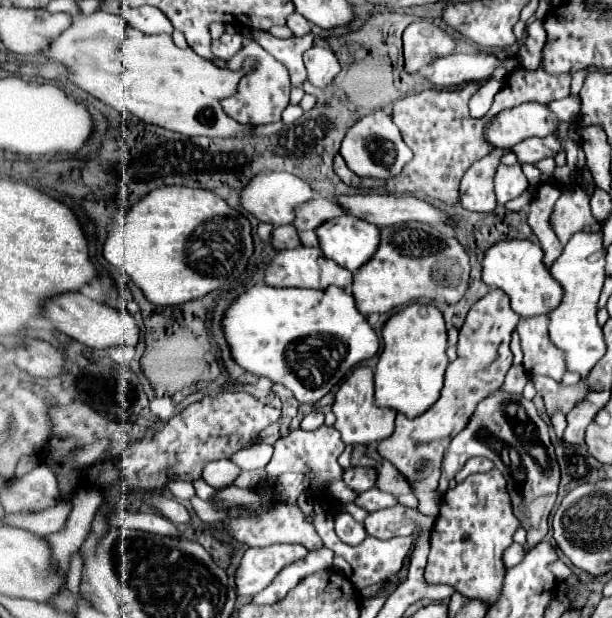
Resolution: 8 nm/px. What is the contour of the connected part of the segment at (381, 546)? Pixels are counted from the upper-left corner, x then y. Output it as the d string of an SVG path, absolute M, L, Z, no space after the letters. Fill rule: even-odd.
M317 513L315 519L313 519L313 525L315 525L317 533L321 535L323 545L333 549L335 555L339 555L339 557L343 557L348 563L351 563L353 571L351 579L353 579L353 583L355 583L355 587L358 590L367 587L369 583L383 582L393 574L398 573L403 565L404 558L415 541L411 536L393 537L393 539L387 539L386 541L367 536L359 547L347 547L335 535L335 531L333 531L333 517L329 517L329 513ZM365 543L371 543L371 545L365 545Z

